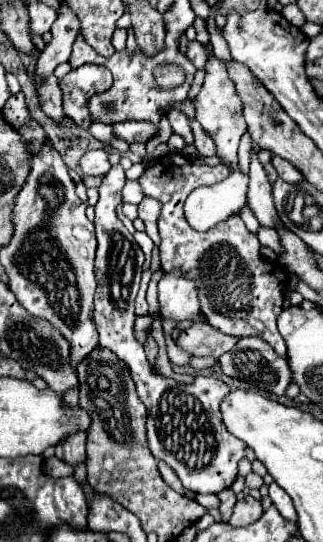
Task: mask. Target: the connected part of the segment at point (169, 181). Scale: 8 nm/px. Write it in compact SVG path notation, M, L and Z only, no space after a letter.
M197 151L195 157L187 159L179 155L173 165L167 167L161 161L153 161L139 179L139 185L147 197L153 197L163 203L159 217L159 235L161 235L161 267L165 273L181 271L193 275L199 271L199 285L203 283L203 315L205 321L219 329L225 335L259 335L265 339L279 355L285 357L285 341L277 331L277 317L283 311L287 273L279 263L271 263L261 257L259 241L253 233L247 231L241 217L229 217L219 225L211 227L205 233L191 229L185 221L183 205L185 197L201 185L213 185L229 177L231 169L225 165L207 165L205 155Z

